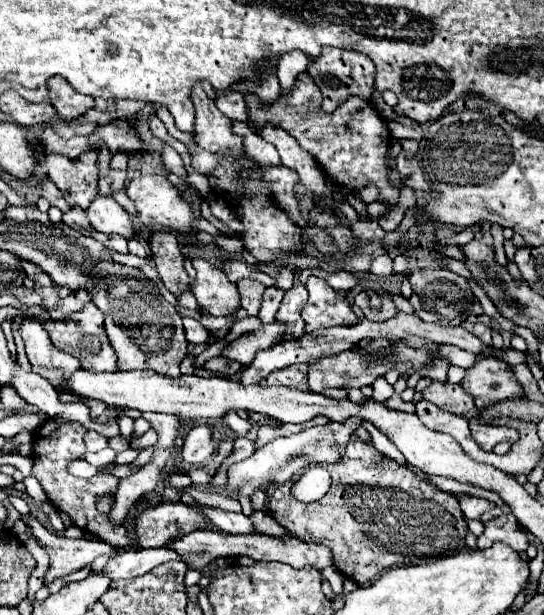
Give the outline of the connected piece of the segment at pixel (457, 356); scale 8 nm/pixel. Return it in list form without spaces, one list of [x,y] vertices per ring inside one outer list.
[[[450,344],[444,346],[444,354],[450,360],[450,364],[460,366],[460,368],[472,368],[472,362],[476,362],[476,354],[466,352],[466,350],[460,350],[460,348],[450,346]]]

